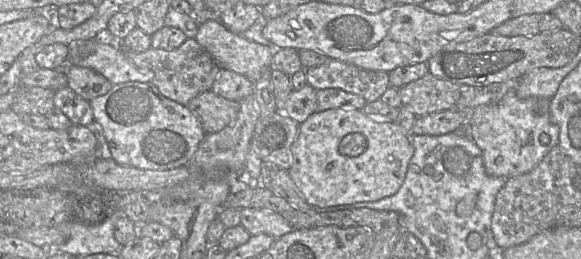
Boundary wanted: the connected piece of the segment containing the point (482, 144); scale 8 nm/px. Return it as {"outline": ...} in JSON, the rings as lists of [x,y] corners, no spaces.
{"outline":[[[510,90],[499,102],[480,105],[474,110],[472,117],[466,121],[465,128],[469,137],[482,151],[488,175],[508,179],[528,173],[542,161],[553,147],[559,145],[560,127],[551,122],[550,102],[551,99],[537,96],[520,99],[515,90]]]}

